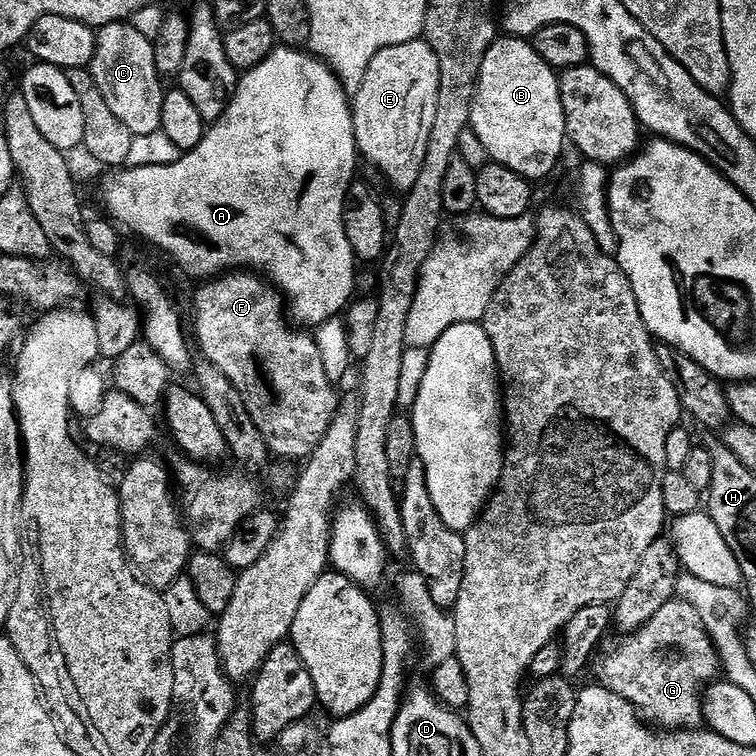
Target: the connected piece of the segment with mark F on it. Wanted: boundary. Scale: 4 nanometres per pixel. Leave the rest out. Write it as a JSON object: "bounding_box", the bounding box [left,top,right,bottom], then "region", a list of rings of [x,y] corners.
{"bounding_box":[192,270,342,461],"region":[[[233,270],[213,276],[201,284],[204,285],[192,300],[192,312],[196,315],[194,340],[200,343],[203,357],[218,366],[230,382],[234,382],[234,390],[242,394],[242,402],[246,402],[250,418],[254,418],[258,430],[262,430],[262,438],[266,438],[269,453],[273,457],[286,456],[290,460],[307,461],[318,442],[322,442],[326,430],[330,430],[342,399],[341,393],[336,393],[334,381],[326,378],[326,365],[322,363],[315,335],[290,323],[285,297],[259,271]]]}

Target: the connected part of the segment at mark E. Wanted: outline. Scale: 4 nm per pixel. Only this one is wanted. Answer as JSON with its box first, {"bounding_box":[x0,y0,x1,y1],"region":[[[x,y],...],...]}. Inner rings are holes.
{"bounding_box":[351,38,440,190],"region":[[[421,38],[414,42],[402,42],[402,46],[390,46],[374,54],[374,62],[362,78],[362,86],[351,101],[352,121],[356,135],[356,147],[376,168],[384,171],[384,176],[396,188],[407,190],[414,186],[422,162],[426,162],[426,146],[430,142],[430,130],[434,130],[434,118],[438,114],[438,94],[440,93],[440,63],[438,54]]]}

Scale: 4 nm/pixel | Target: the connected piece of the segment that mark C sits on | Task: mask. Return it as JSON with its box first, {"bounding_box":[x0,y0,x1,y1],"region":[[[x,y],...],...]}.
{"bounding_box":[90,23,166,136],"region":[[[135,23],[107,24],[99,29],[90,71],[98,90],[106,98],[106,106],[114,110],[118,122],[132,136],[154,134],[162,126],[162,102],[166,91],[158,66],[154,62],[155,43],[137,30]]]}

